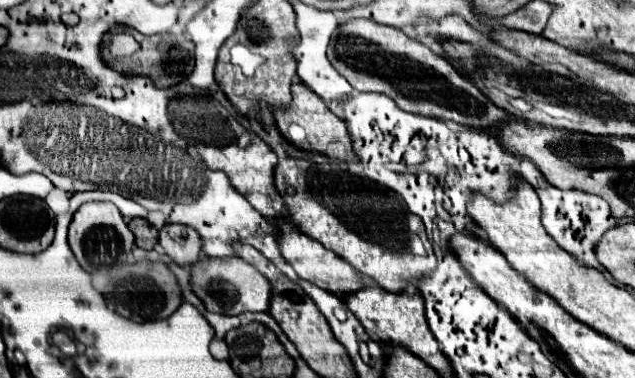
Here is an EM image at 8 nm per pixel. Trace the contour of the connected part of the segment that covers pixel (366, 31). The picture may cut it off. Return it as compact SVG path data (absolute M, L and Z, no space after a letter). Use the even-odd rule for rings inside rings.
M365 18L341 24L333 32L327 58L357 92L385 94L405 112L453 120L469 128L493 126L493 122L509 120L507 112L483 98L481 92L461 78L443 56L433 54L427 46L407 38L397 28Z

